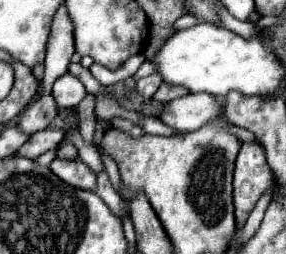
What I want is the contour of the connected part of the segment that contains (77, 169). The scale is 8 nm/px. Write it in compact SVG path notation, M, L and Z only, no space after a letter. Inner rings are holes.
M55 159L49 169L61 179L65 181L67 185L71 187L77 187L77 189L85 189L85 191L93 191L95 185L97 185L97 175L83 163L83 161L61 161L61 159Z

